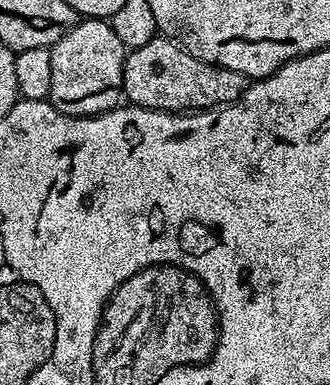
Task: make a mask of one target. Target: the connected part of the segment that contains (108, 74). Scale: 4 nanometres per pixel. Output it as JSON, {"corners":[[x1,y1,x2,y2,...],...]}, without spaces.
{"corners":[[83,18,51,45,53,86,50,102,67,116,99,116,116,107,123,96,123,67,128,49,103,18]]}

